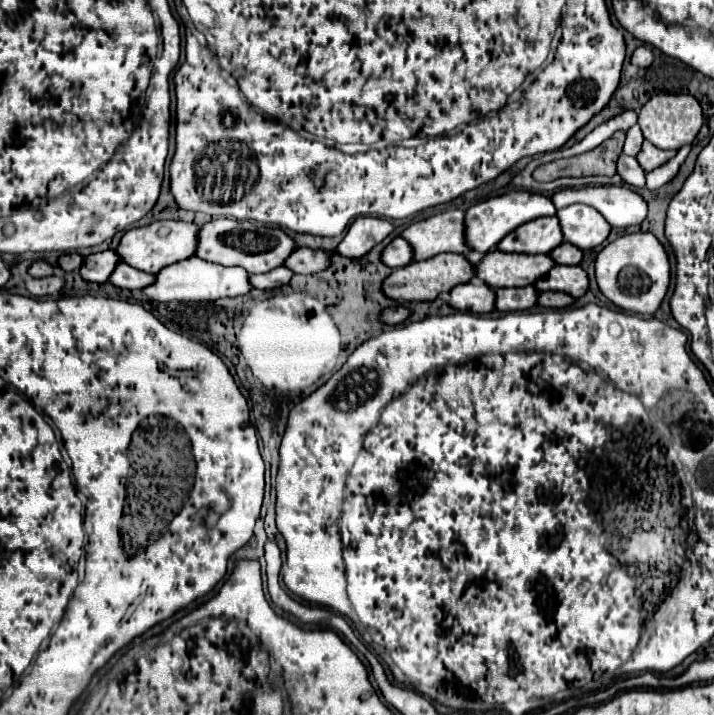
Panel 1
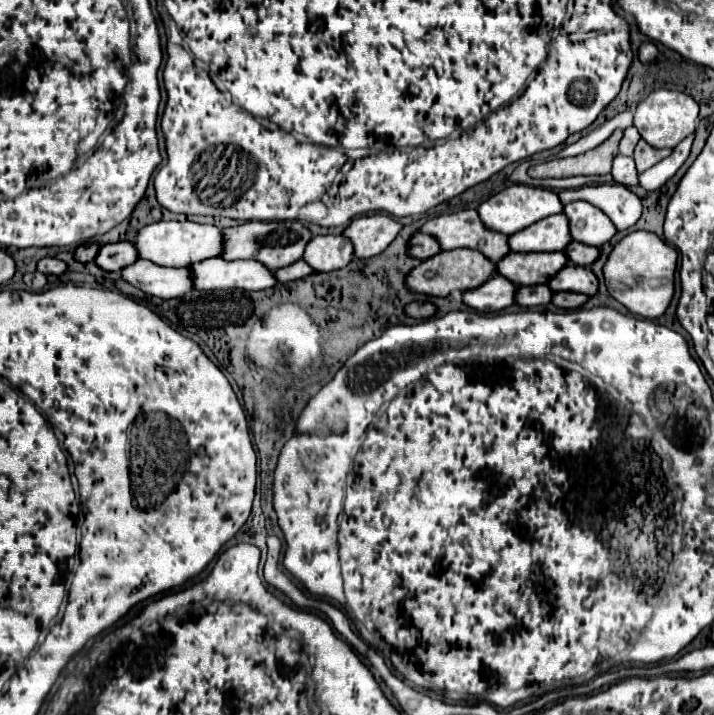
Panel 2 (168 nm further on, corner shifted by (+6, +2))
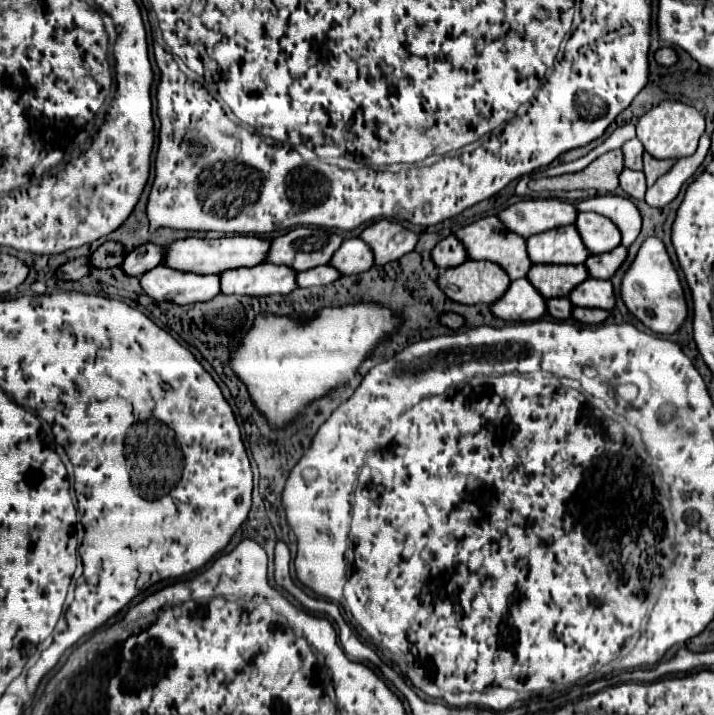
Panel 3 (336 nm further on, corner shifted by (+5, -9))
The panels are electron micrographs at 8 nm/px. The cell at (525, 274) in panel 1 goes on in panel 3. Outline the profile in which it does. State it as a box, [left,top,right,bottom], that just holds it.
[529,265,587,297]

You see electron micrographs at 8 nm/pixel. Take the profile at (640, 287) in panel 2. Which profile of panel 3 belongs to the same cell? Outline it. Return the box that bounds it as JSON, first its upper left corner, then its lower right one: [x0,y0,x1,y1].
[621,237,687,335]

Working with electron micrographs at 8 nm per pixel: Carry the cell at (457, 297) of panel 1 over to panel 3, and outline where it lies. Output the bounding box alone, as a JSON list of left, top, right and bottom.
[489,279,545,321]

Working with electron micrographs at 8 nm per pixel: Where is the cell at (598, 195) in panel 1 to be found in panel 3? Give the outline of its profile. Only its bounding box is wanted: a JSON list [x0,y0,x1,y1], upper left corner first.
[575,195,641,247]

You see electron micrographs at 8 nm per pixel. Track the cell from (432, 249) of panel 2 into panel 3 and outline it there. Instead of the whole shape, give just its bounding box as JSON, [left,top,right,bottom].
[431,235,467,269]

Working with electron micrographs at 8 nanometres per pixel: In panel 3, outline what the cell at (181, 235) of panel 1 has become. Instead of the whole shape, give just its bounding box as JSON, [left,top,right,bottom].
[163,235,269,275]

